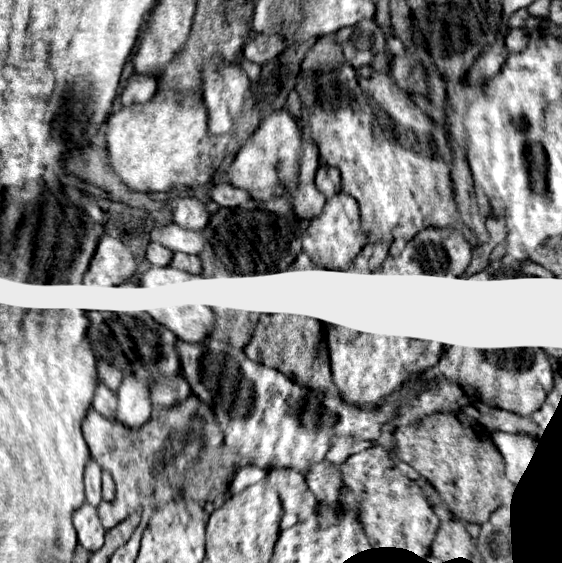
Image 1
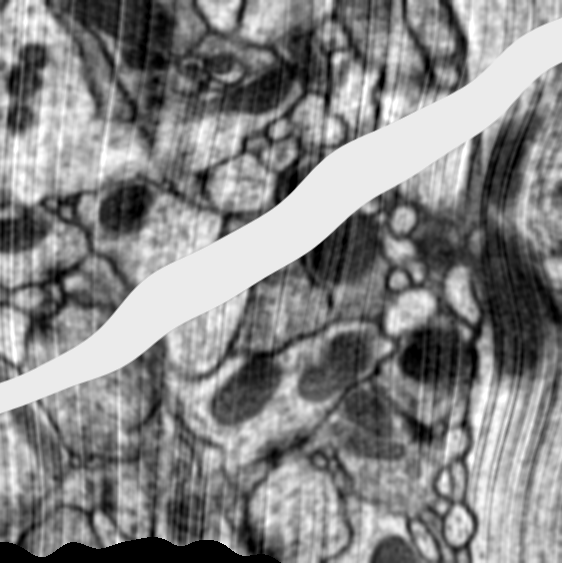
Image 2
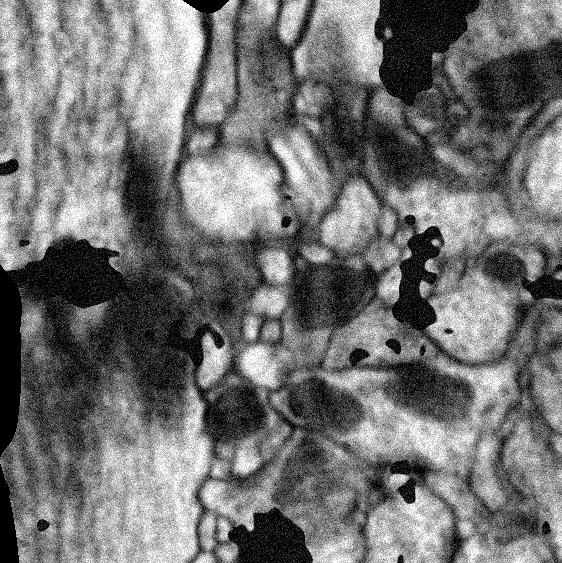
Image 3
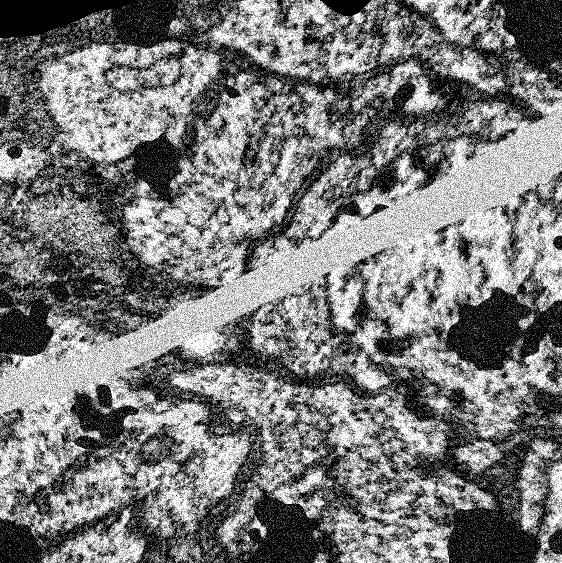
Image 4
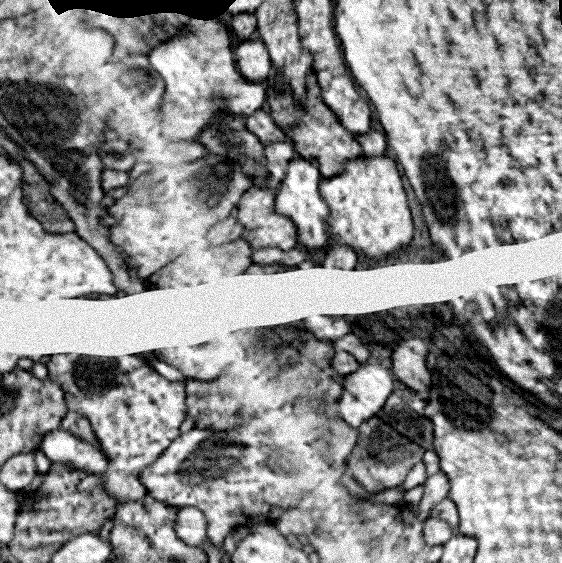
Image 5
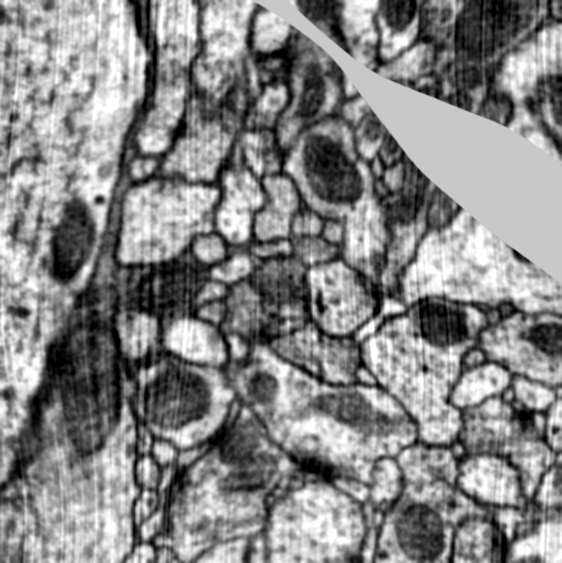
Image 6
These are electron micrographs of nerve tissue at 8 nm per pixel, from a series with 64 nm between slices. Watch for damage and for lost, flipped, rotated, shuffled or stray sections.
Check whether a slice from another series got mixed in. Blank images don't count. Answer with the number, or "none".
4

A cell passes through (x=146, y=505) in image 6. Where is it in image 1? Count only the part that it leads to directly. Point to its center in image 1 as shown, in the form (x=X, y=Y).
(x=93, y=480)

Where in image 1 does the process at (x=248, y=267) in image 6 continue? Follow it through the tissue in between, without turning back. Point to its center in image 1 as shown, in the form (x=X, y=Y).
(x=176, y=239)

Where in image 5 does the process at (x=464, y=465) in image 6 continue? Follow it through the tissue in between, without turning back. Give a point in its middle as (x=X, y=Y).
(x=79, y=554)

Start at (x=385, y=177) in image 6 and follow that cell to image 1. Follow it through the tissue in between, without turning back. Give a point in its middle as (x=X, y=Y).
(x=405, y=72)

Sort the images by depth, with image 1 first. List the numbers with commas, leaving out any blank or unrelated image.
1, 3, 2, 5, 6

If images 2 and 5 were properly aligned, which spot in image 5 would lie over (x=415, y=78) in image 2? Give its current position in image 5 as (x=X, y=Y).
(x=347, y=152)

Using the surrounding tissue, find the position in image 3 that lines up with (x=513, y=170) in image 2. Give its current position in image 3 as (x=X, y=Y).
(x=129, y=217)

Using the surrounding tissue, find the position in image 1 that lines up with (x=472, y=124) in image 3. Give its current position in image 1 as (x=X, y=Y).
(x=408, y=64)

